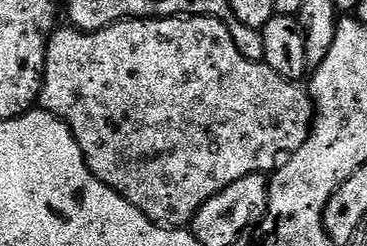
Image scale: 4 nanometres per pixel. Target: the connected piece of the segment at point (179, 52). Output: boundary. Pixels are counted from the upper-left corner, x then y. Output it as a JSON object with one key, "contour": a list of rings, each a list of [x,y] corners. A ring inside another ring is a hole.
{"contour":[[[168,16],[162,20],[120,20],[98,32],[80,32],[72,26],[61,26],[53,33],[45,55],[45,79],[41,85],[40,107],[59,118],[71,130],[79,150],[83,150],[83,158],[99,178],[111,190],[115,190],[131,206],[135,206],[151,222],[161,228],[184,229],[192,225],[199,206],[203,206],[209,198],[215,198],[219,190],[227,190],[231,182],[239,182],[239,178],[247,178],[260,172],[272,174],[281,167],[282,163],[294,156],[309,141],[313,130],[313,100],[308,91],[300,83],[275,74],[265,63],[243,58],[239,54],[239,46],[235,46],[235,38],[231,38],[231,30],[210,16]]]}

